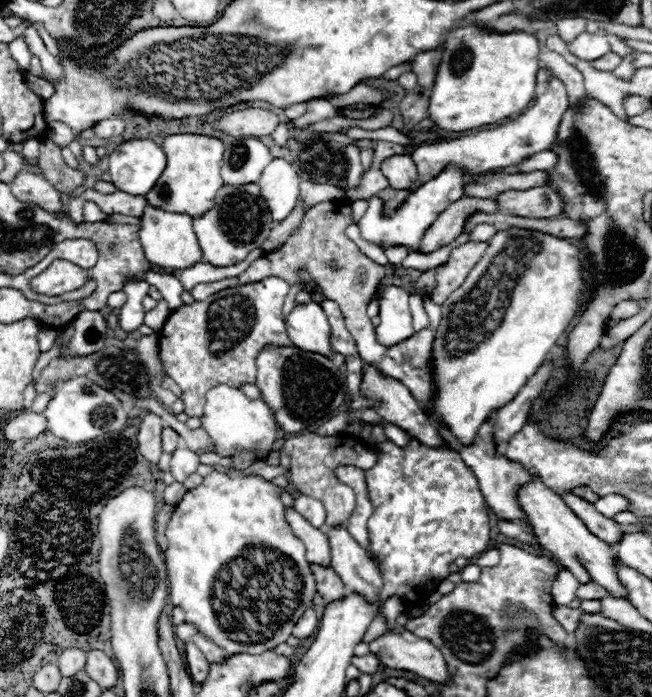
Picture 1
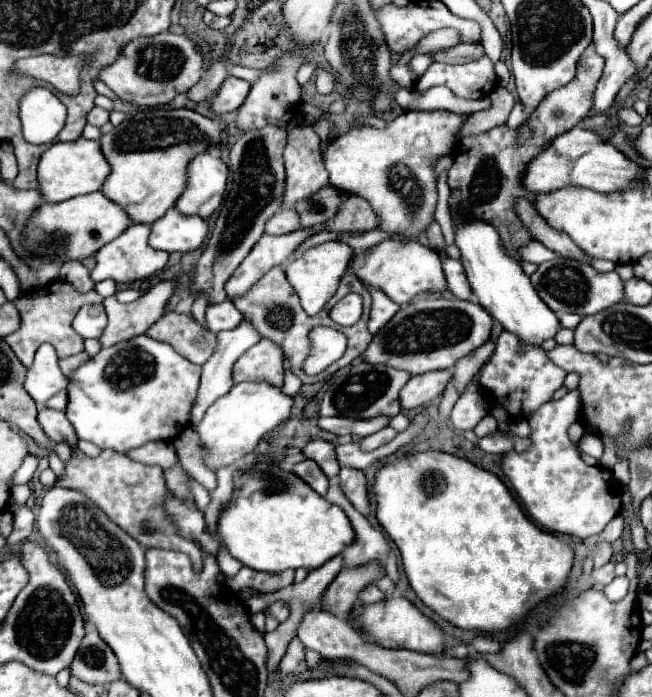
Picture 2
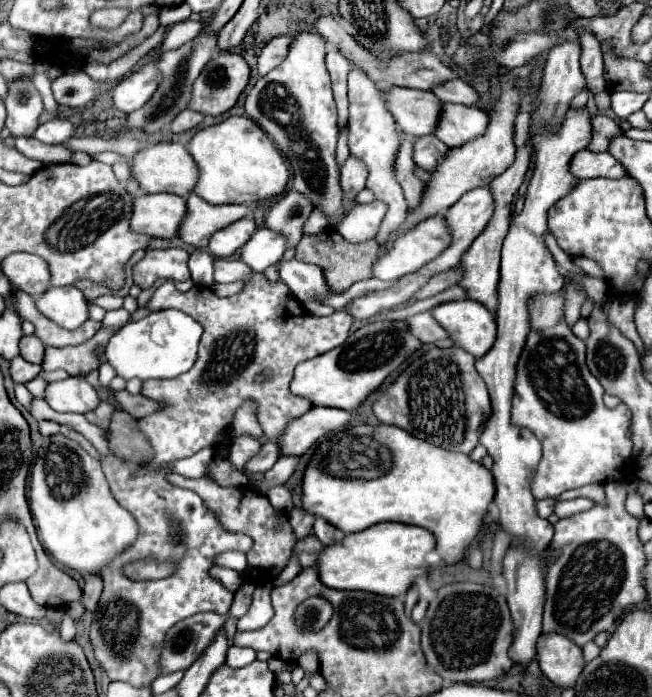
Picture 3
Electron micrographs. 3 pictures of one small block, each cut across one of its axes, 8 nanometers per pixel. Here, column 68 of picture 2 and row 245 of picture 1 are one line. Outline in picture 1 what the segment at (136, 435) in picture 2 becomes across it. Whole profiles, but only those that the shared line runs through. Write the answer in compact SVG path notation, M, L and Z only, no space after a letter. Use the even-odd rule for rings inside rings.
M446 168L446 172L438 174L434 180L422 184L416 192L410 192L404 202L396 208L396 212L392 216L384 214L384 200L378 196L372 196L368 200L368 210L362 216L362 220L358 220L358 228L364 240L376 244L376 246L404 246L412 252L418 252L420 248L420 240L426 234L426 230L434 224L434 220L438 218L440 212L444 212L452 202L460 200L464 196L464 174L460 174L456 168Z

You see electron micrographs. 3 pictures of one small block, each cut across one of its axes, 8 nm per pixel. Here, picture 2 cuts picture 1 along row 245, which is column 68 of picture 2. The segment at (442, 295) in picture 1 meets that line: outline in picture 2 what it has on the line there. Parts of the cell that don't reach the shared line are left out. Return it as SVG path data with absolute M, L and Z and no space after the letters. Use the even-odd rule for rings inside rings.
M76 450L72 452L72 458L66 464L64 478L58 480L58 484L80 490L86 498L90 498L96 506L100 506L104 514L108 514L108 520L116 522L116 526L120 526L132 538L142 542L146 548L178 550L190 556L194 568L202 566L202 556L198 546L190 540L180 538L162 512L160 498L168 492L162 468L134 462L128 456L114 450L102 450L102 454L96 458L88 458L84 452Z

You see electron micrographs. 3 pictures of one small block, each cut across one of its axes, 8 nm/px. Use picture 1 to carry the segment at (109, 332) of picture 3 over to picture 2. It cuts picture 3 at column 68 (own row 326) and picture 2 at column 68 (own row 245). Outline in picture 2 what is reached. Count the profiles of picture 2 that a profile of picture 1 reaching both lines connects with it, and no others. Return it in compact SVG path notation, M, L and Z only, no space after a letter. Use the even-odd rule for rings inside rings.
M58 282L56 288L48 286L44 288L34 288L34 294L30 292L20 292L20 296L14 300L14 306L20 312L22 324L16 332L12 332L10 336L6 336L4 340L8 342L8 346L12 346L12 350L16 352L16 356L20 358L22 364L30 366L30 354L38 350L40 344L48 342L56 348L58 356L70 356L70 354L78 354L84 350L84 340L80 338L80 334L74 332L72 328L72 320L76 316L76 312L84 306L84 304L100 304L104 298L96 292L90 290L86 294L80 294L72 288L72 284L68 282Z

